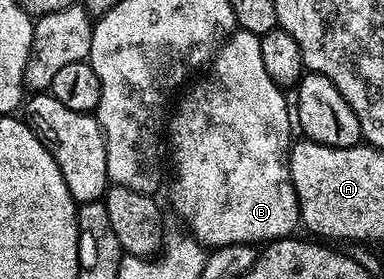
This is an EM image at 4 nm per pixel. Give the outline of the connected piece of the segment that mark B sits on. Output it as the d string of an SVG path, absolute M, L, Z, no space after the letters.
M241 28L219 46L219 52L213 58L215 74L208 81L199 81L183 97L183 102L175 109L175 118L169 121L169 145L175 148L175 209L187 220L186 228L190 230L196 241L204 247L218 247L245 243L246 245L262 246L264 243L278 241L280 237L290 237L300 224L299 204L293 191L293 183L287 166L287 155L293 144L293 127L289 123L287 110L287 93L273 79L269 79L269 71L265 71L265 62L261 60L260 34L250 33Z

